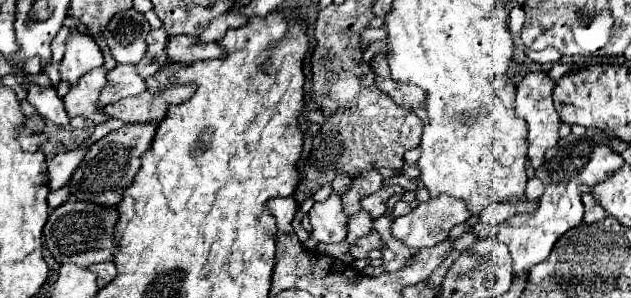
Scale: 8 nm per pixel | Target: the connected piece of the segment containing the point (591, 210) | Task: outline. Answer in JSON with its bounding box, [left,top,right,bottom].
[582,191,606,223]

